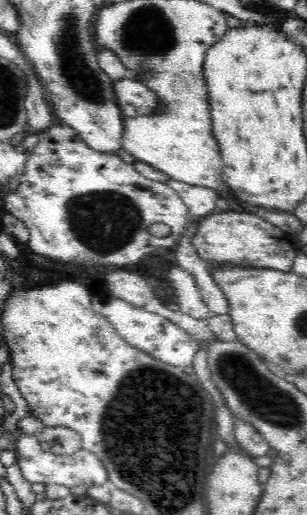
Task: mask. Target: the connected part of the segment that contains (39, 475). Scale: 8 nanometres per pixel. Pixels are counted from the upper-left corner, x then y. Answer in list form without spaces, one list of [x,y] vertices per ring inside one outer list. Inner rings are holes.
[[[23,433],[18,434],[16,468],[22,472],[29,485],[42,483],[46,486],[65,485],[68,488],[84,485],[88,488],[95,487],[95,485],[109,484],[107,470],[96,453],[91,453],[82,447],[77,453],[71,455],[55,455],[50,451],[43,451],[36,436]]]

